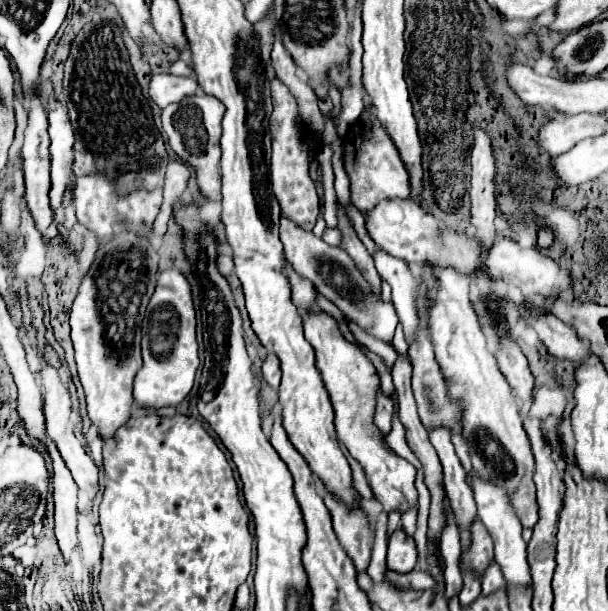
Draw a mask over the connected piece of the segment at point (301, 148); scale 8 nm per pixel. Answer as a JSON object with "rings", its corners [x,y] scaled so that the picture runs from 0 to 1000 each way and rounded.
{"rings":[[[452,128],[446,134],[446,164],[449,164],[449,187],[442,193],[442,213],[446,213],[446,268],[442,268],[442,298],[446,298],[446,314],[456,324],[462,337],[462,354],[472,360],[492,367],[495,373],[513,378],[525,349],[525,322],[518,301],[508,291],[508,255],[515,242],[521,242],[521,229],[505,223],[498,229],[488,213],[485,213],[485,196],[492,190],[485,160],[475,154],[475,147]]]}

